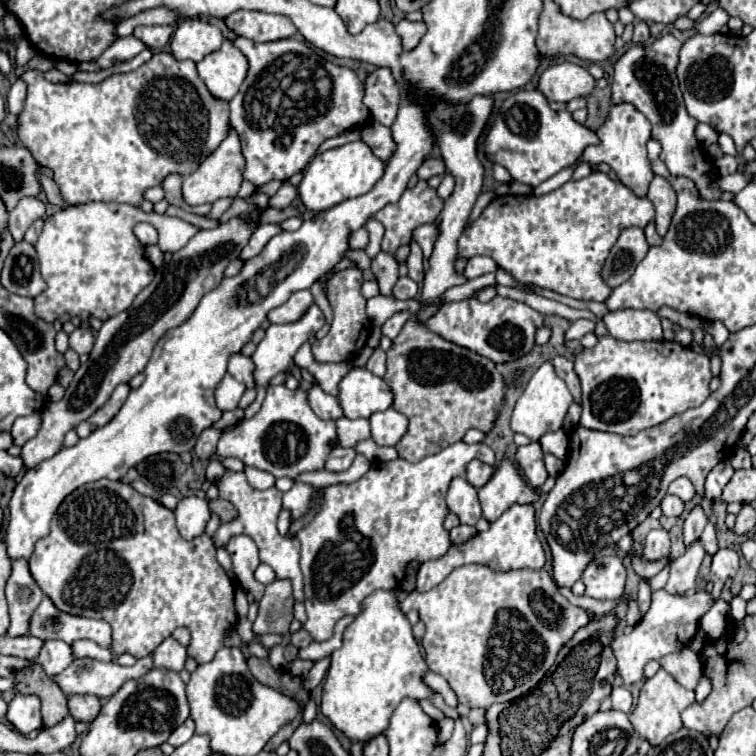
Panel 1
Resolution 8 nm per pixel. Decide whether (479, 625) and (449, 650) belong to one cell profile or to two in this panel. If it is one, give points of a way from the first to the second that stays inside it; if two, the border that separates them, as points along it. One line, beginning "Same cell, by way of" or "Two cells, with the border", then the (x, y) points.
Same cell, by way of (463, 634)

